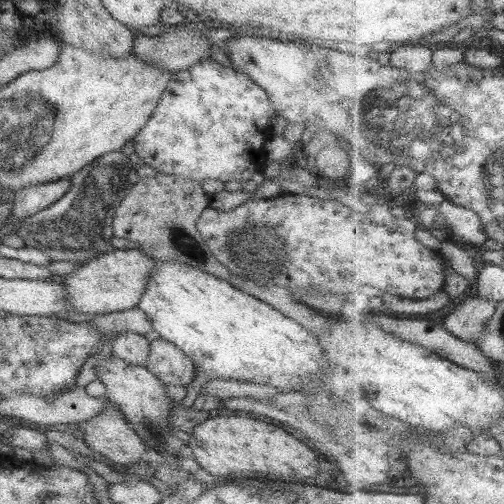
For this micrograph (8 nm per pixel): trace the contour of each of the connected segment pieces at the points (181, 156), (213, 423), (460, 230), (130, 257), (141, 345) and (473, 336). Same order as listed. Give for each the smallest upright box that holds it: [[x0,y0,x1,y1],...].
[[132,59,276,183],[187,416,318,480],[440,200,488,244],[59,248,157,314],[113,332,151,366],[445,296,498,343]]

